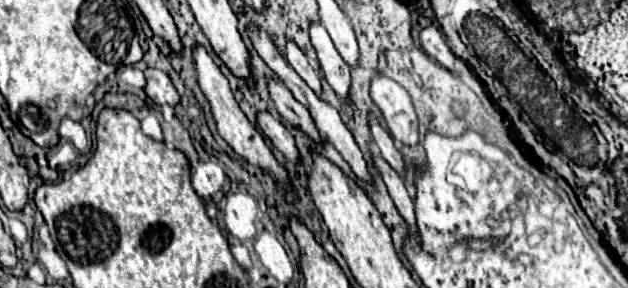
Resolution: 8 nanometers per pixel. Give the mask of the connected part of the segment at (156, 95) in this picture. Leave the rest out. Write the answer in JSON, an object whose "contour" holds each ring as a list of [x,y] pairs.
{"contour":[[[148,68],[144,74],[146,74],[144,90],[152,102],[156,102],[158,106],[162,106],[162,104],[176,106],[180,102],[180,96],[166,72],[156,70],[156,68]]]}

